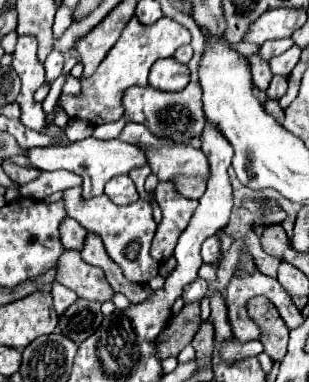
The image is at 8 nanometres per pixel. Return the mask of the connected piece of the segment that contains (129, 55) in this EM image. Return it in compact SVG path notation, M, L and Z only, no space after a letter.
M135 16L127 22L123 28L119 40L115 46L107 52L103 62L97 66L97 70L91 76L81 76L81 92L77 96L73 94L61 94L59 104L67 112L69 118L81 118L91 124L105 124L115 122L123 116L121 106L121 92L125 92L131 86L147 86L147 74L155 60L173 56L177 46L189 44L191 34L185 26L177 24L171 18L159 18L159 22L151 26L143 26Z

